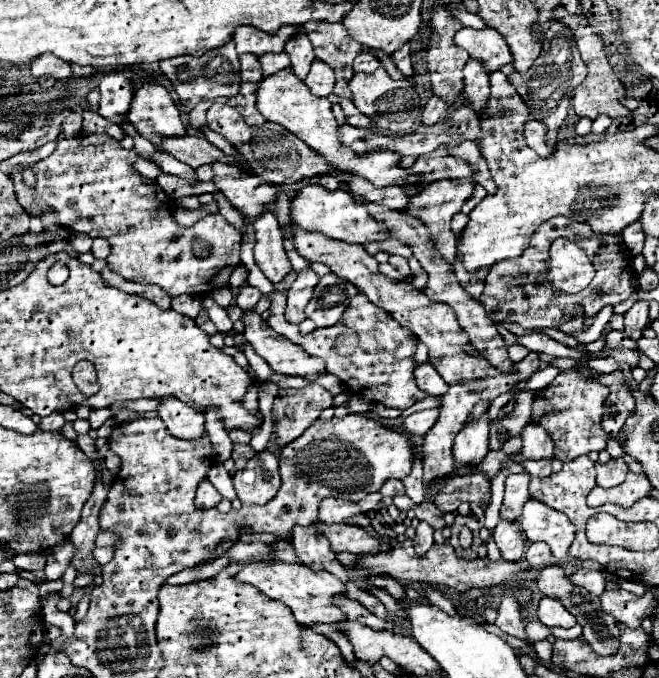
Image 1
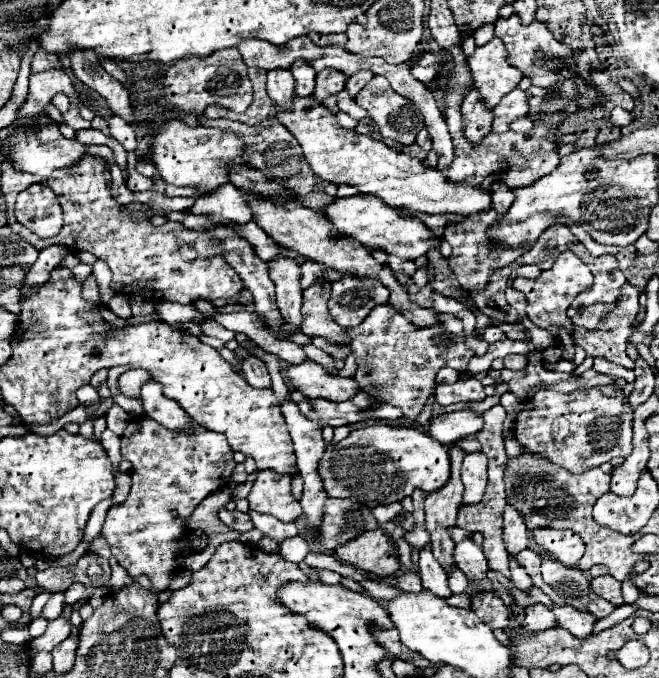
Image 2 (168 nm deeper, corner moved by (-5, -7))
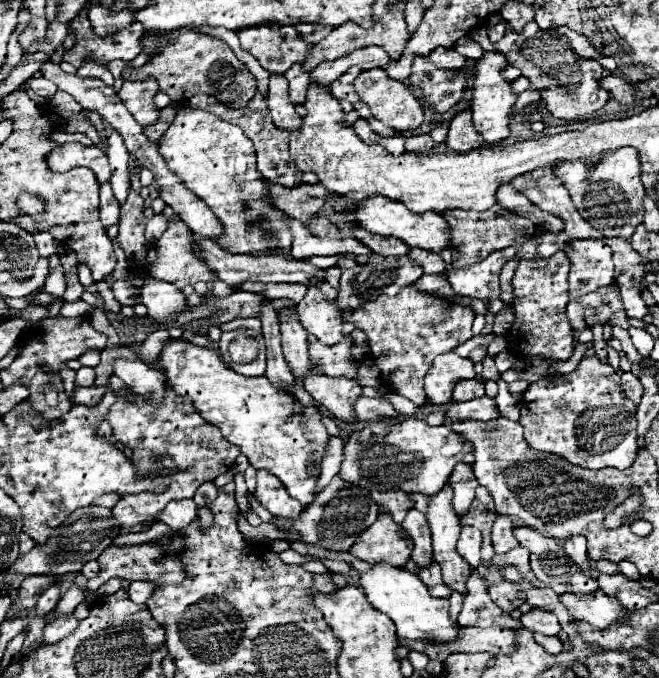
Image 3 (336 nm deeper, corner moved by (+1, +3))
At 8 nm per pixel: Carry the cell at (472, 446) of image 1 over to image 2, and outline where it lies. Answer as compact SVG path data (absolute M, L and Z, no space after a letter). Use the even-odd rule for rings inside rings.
M470 452L464 456L462 462L462 484L464 484L464 504L480 502L484 488L486 488L486 456L484 452Z

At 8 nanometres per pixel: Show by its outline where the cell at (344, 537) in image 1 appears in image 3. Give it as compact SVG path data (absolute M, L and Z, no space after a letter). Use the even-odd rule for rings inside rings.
M380 514L376 522L358 536L350 554L362 558L372 566L382 562L404 566L410 560L412 548L414 544L410 536L392 520L392 516Z

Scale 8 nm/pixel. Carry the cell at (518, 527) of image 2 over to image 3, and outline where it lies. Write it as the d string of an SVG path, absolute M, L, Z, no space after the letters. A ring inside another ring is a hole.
M498 516L496 518L494 528L492 528L492 546L494 546L496 554L504 554L504 552L518 546L518 540L512 534L512 528L514 528L514 524L512 524L510 516Z

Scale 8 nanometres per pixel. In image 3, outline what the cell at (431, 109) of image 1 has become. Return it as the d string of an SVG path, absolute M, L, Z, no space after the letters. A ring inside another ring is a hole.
M418 134L418 136L408 136L406 138L406 152L414 154L428 154L434 148L434 142L430 134Z

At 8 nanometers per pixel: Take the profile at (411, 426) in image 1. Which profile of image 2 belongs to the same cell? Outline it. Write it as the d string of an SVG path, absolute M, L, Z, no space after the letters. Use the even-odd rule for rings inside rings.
M460 410L450 414L440 414L430 420L428 434L438 440L440 444L454 444L456 440L462 440L466 436L476 434L482 428L480 414L472 410Z

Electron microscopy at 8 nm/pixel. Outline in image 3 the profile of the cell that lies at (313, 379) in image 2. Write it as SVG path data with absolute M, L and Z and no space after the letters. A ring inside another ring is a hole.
M308 374L304 378L304 388L334 418L342 422L358 422L358 418L354 418L354 402L362 396L362 386L356 380Z

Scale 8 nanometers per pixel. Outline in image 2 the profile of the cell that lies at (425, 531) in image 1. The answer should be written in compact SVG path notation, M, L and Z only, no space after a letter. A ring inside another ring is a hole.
M430 542L420 550L418 568L420 568L420 578L422 578L424 588L428 588L432 594L436 594L440 598L448 598L452 594L448 588L448 582L446 582L444 568L432 556L432 544Z

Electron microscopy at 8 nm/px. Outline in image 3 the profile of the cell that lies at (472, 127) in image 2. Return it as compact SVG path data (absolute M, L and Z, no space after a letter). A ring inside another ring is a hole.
M464 110L460 114L456 114L450 122L450 130L448 130L448 138L446 138L446 146L452 152L470 152L474 148L484 146L482 136L474 130L472 118L470 118L470 110Z

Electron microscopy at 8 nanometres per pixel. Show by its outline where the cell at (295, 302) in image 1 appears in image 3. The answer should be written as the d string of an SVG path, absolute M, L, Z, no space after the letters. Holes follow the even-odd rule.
M320 282L318 286L308 288L308 294L296 308L298 318L308 334L314 334L322 344L328 346L338 344L354 330L354 324L342 318L342 312L336 306L336 296L338 290L334 290L328 282Z

